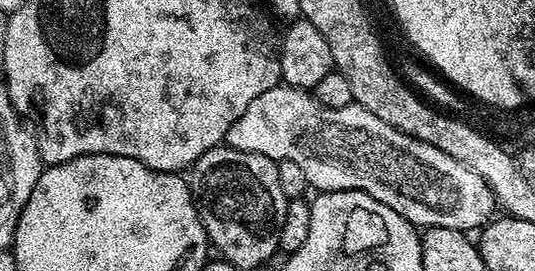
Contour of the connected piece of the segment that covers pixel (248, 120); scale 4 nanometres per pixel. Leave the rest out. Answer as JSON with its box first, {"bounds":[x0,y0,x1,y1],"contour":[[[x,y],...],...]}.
{"bounds":[226,83,497,231],"contour":[[[280,83],[265,91],[265,95],[257,95],[257,99],[249,103],[245,115],[241,115],[241,119],[229,127],[226,144],[232,145],[237,151],[265,155],[276,163],[297,163],[301,171],[305,171],[308,186],[319,193],[350,189],[368,193],[373,199],[385,203],[385,207],[393,207],[397,215],[416,227],[436,225],[464,231],[478,230],[492,220],[491,212],[497,209],[495,196],[491,194],[485,179],[477,175],[477,171],[465,167],[465,163],[445,155],[445,151],[429,143],[397,131],[385,123],[385,119],[377,119],[373,111],[365,111],[365,107],[354,103],[345,107],[323,106],[314,92],[292,85]]]}

